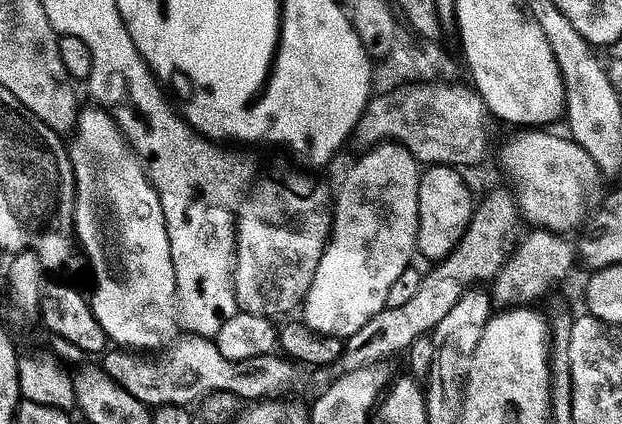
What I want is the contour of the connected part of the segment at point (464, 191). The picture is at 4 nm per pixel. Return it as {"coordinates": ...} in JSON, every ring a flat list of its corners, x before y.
{"coordinates":[[432,166,421,175,420,178,420,229,418,230,418,242,416,243,419,255,425,256,431,262,445,260,458,246,458,242,466,234,466,230,472,221,474,211,474,199,468,184,464,181,465,173,452,166]]}

